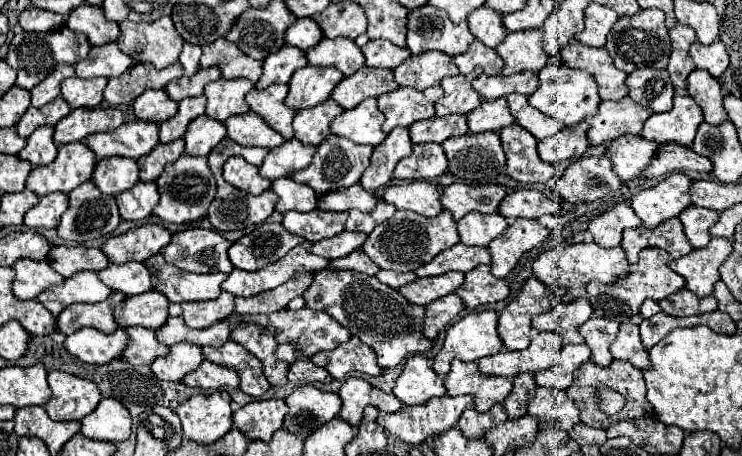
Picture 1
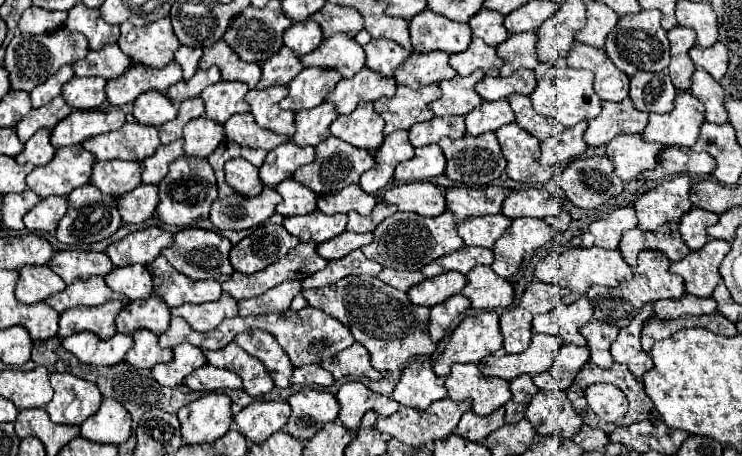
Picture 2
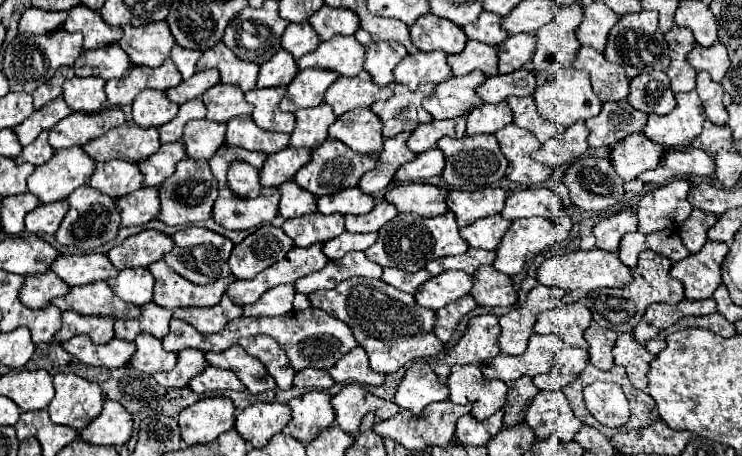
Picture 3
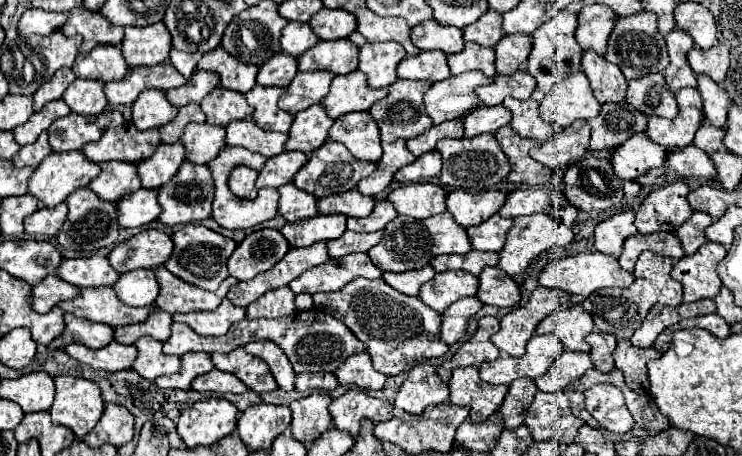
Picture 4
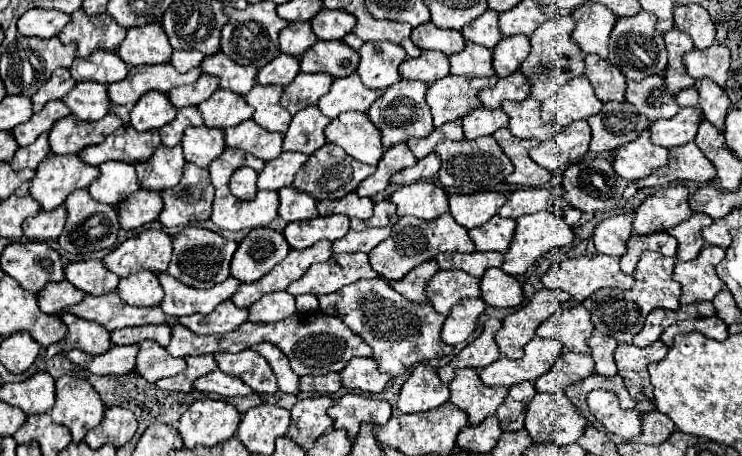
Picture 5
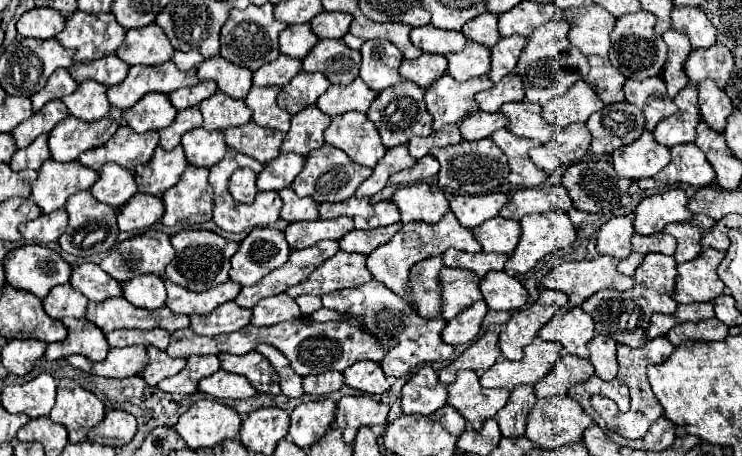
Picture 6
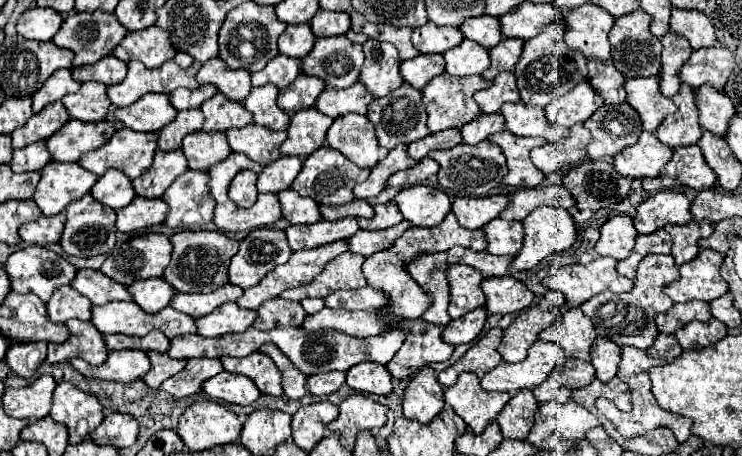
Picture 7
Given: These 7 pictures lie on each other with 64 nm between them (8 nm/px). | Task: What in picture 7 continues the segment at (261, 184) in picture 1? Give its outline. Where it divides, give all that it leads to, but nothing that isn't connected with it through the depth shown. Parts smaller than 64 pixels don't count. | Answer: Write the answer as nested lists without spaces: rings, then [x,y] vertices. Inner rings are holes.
[[[242,170],[238,172],[232,182],[230,182],[230,198],[242,206],[242,208],[248,208],[256,202],[256,174],[252,170]]]

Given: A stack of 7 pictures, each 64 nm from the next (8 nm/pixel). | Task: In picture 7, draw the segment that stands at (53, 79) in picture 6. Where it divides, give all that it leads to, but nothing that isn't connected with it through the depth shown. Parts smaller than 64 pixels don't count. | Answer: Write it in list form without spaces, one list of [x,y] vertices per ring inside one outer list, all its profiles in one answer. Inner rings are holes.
[[[58,68],[58,70],[44,82],[44,86],[32,96],[32,102],[34,102],[32,108],[34,108],[34,112],[40,112],[46,104],[64,98],[66,94],[78,92],[78,88],[80,88],[80,84],[72,78],[70,68]]]

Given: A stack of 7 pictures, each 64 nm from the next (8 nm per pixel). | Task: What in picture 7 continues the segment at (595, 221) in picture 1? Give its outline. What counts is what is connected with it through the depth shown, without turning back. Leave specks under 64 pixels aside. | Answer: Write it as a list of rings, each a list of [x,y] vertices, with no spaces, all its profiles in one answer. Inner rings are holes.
[[[614,216],[600,228],[600,240],[596,242],[596,252],[600,256],[624,260],[630,256],[634,248],[636,234],[638,232],[630,216]]]

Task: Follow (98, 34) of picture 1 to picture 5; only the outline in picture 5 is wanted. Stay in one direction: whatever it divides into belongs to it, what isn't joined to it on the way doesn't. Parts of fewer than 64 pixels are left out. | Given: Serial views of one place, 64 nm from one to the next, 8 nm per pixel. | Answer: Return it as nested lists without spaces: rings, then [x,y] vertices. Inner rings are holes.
[[[76,10],[58,36],[64,44],[78,42],[78,56],[88,58],[96,48],[116,50],[126,36],[126,28],[120,28],[108,14],[88,16],[86,12]]]

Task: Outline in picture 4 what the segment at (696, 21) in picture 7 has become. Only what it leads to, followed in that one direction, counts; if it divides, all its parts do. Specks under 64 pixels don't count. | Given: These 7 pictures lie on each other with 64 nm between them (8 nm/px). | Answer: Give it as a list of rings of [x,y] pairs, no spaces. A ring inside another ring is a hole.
[[[698,2],[678,4],[674,10],[674,20],[680,30],[688,32],[694,38],[696,46],[712,48],[716,44],[714,16],[702,4],[698,4]]]

